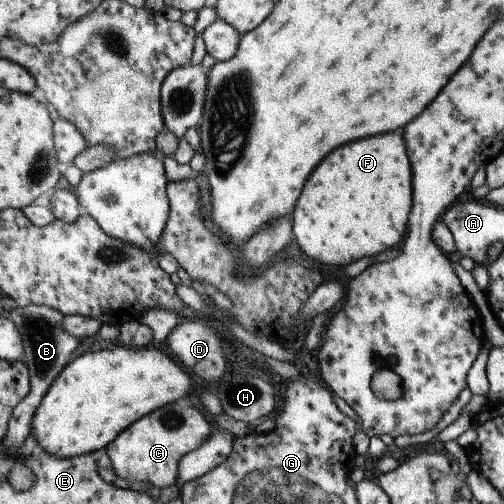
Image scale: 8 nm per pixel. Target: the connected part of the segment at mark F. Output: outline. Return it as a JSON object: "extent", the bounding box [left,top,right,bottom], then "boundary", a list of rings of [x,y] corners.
{"extent":[292,134,412,266],"boundary":[[[382,134],[332,152],[310,174],[292,212],[292,230],[298,246],[306,256],[326,266],[348,266],[360,258],[374,256],[393,248],[407,233],[412,212],[412,166],[408,162],[404,140],[398,134]]]}

